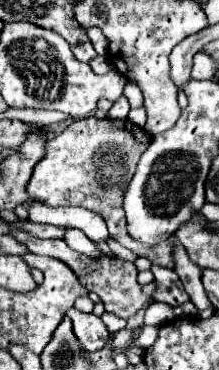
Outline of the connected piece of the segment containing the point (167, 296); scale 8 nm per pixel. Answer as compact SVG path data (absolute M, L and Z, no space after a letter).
M153 265L151 271L153 271L155 281L157 281L157 291L153 293L153 301L169 303L173 307L189 301L189 295L185 293L185 289L181 289L181 279L177 277L177 273L173 269Z

